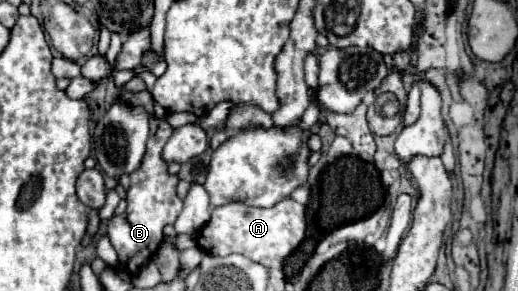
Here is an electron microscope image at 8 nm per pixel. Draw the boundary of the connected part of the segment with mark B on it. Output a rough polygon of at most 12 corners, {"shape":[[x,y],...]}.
{"shape":[[148,90],[124,92],[150,116],[148,150],[130,174],[128,208],[108,222],[120,268],[160,248],[182,200],[162,148],[172,136]]}

